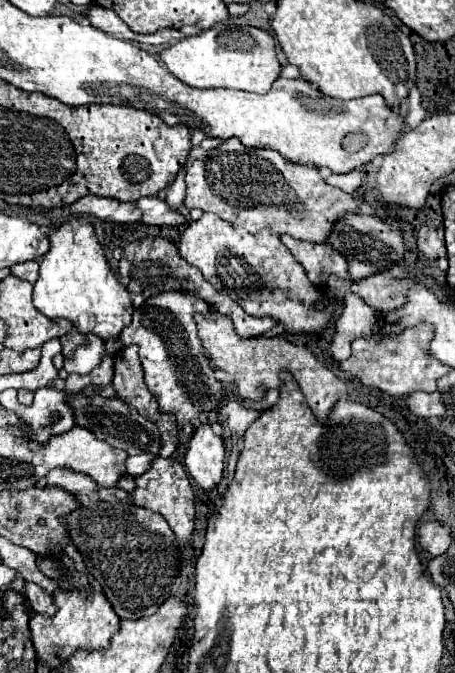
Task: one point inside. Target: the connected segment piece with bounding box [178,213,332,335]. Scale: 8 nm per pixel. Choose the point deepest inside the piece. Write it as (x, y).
(260, 272)

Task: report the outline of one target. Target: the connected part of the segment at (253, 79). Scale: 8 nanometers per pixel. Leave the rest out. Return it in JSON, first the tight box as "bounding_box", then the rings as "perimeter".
{"bounding_box":[160,27,280,93],"perimeter":[[[210,27],[200,31],[198,35],[184,37],[178,43],[162,49],[160,61],[182,81],[190,87],[228,87],[228,89],[242,89],[254,93],[268,93],[274,79],[280,73],[280,63],[274,51],[274,39],[254,27],[244,27],[246,31],[228,31]]]}

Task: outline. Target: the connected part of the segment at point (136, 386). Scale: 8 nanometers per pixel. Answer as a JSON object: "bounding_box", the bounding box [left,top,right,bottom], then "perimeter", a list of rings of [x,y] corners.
{"bounding_box":[112,345,176,443],"perimeter":[[[136,345],[120,351],[114,357],[114,379],[112,387],[116,389],[116,397],[124,403],[138,409],[142,417],[148,417],[160,429],[160,439],[166,443],[172,439],[172,431],[176,429],[174,417],[162,415],[158,411],[158,403],[154,395],[144,385],[144,371],[138,359]]]}

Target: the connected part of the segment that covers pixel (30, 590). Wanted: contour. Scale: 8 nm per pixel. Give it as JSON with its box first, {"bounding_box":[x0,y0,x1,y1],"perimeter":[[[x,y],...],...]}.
{"bounding_box":[26,583,56,615],"perimeter":[[[26,583],[26,597],[28,597],[34,613],[44,613],[44,615],[56,613],[56,605],[54,605],[52,595],[44,593],[44,589],[40,589],[36,583]]]}

